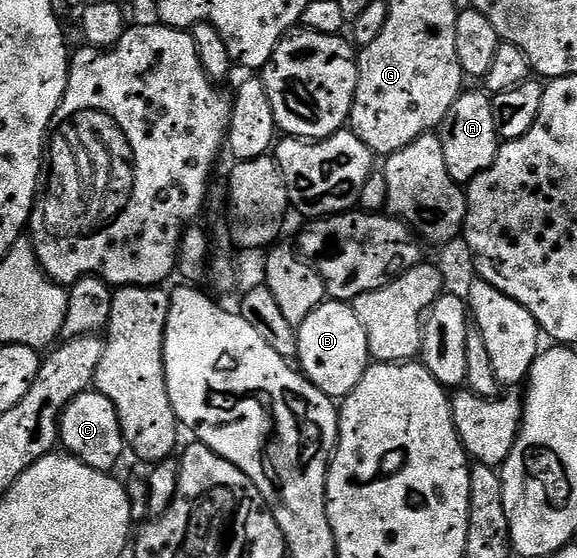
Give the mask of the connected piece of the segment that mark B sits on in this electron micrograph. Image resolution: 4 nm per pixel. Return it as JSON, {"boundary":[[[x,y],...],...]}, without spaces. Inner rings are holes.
{"boundary":[[[329,299],[307,316],[307,321],[297,328],[297,358],[299,370],[305,378],[311,380],[315,389],[319,389],[327,398],[340,401],[359,385],[359,377],[369,368],[371,356],[367,345],[367,333],[363,325],[359,322],[359,317],[355,317],[352,306],[348,302],[339,299]]]}

